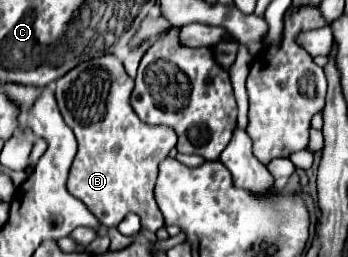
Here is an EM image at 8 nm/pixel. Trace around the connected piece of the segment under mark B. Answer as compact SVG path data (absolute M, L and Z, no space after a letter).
M117 56L81 62L57 80L55 96L61 116L79 142L67 188L107 228L117 226L125 214L135 212L141 216L143 228L157 232L163 226L163 214L153 198L157 166L175 146L177 136L167 126L159 128L141 122L129 106L131 90L133 78L125 74Z

